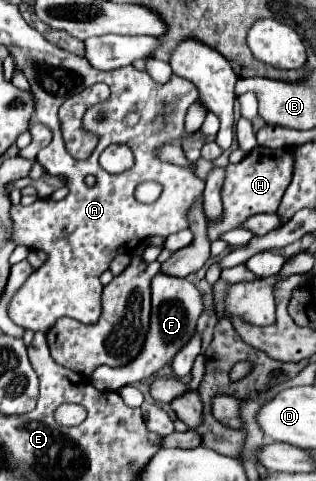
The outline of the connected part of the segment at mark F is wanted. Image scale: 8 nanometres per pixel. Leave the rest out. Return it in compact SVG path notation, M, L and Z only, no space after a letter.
M163 273L155 275L151 281L151 321L149 321L147 339L139 355L115 369L109 365L97 367L91 375L91 385L99 391L117 391L129 383L153 377L159 369L171 365L173 357L191 341L201 313L203 313L203 295L191 281L167 277Z

